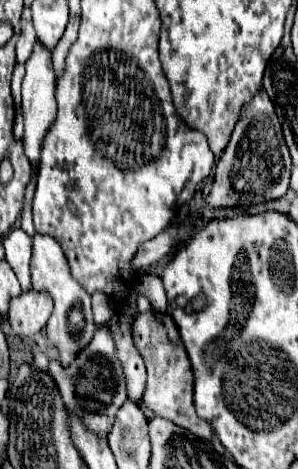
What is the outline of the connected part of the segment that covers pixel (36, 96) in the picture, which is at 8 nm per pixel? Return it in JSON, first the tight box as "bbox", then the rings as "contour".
{"bbox":[23,40,57,164],"contour":[[[39,40],[33,46],[33,52],[27,60],[27,72],[23,78],[23,110],[25,110],[25,154],[29,156],[31,164],[39,162],[39,152],[41,152],[41,144],[43,144],[43,136],[49,130],[55,112],[57,112],[57,104],[55,104],[55,70],[51,64],[51,50],[45,48]]]}

